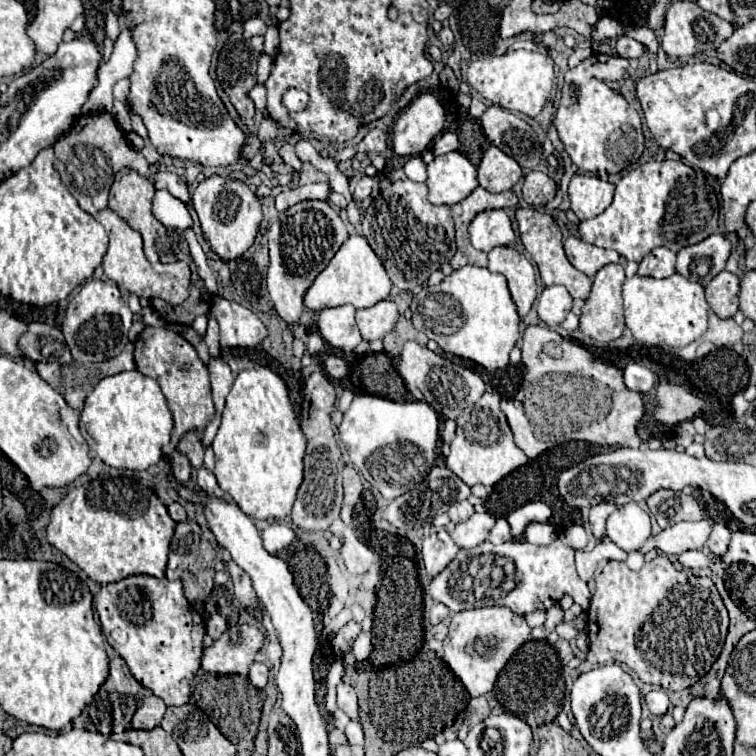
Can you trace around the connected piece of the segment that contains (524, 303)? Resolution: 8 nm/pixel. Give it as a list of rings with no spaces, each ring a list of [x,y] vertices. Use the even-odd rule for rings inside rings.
[[[494,247],[488,253],[488,269],[506,277],[518,315],[524,319],[536,297],[536,281],[530,261],[512,247]]]

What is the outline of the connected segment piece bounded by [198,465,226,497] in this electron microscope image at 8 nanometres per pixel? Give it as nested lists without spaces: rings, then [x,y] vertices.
[[[202,465],[202,467],[198,469],[198,485],[200,485],[200,489],[208,491],[210,495],[226,497],[226,493],[224,493],[224,491],[220,489],[220,485],[218,485],[218,481],[216,481],[214,473],[212,473],[212,471],[208,471],[208,469],[206,469],[206,465]]]

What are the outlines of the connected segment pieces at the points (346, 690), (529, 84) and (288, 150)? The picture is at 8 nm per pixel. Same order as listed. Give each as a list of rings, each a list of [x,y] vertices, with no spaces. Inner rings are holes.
[[[348,683],[338,685],[338,707],[352,719],[358,721],[358,697]]]
[[[516,49],[500,57],[488,57],[482,61],[474,61],[468,69],[468,83],[484,99],[492,101],[494,105],[524,113],[528,117],[536,117],[546,105],[546,101],[550,99],[550,93],[554,87],[554,63],[550,55]]]
[[[284,145],[280,149],[280,157],[284,159],[284,163],[292,165],[294,169],[300,169],[302,167],[302,161],[296,157],[296,151],[294,151],[294,145]]]

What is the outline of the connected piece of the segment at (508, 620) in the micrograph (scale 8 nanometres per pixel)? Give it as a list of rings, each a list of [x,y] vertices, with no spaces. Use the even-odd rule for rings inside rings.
[[[484,607],[460,611],[450,619],[450,631],[444,639],[444,661],[464,683],[470,697],[480,697],[492,691],[496,677],[514,655],[514,651],[530,639],[530,627],[522,615],[514,615],[506,607]]]

